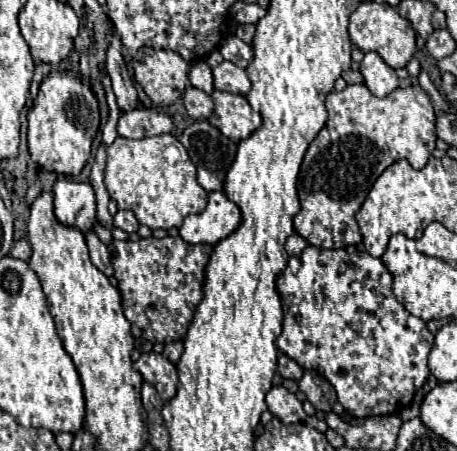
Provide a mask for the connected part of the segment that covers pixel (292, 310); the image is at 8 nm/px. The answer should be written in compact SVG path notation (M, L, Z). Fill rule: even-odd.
M309 245L299 257L291 257L287 261L285 271L277 279L277 289L279 289L281 301L283 301L283 331L277 337L277 349L281 353L285 353L287 357L293 357L303 369L317 369L317 373L321 373L333 385L339 403L349 413L353 413L355 417L363 417L363 419L377 417L377 415L389 415L389 413L395 413L399 409L405 409L413 401L415 393L425 385L425 381L429 377L427 355L429 355L431 345L433 345L433 333L429 333L429 329L427 329L427 325L425 325L423 319L411 315L395 299L391 287L393 287L393 275L389 273L389 269L383 265L381 259L375 259L375 257L371 257L367 253L353 253L353 255L349 255L345 249L333 249L333 251L329 251L329 249L319 249L319 247L313 247L313 245Z

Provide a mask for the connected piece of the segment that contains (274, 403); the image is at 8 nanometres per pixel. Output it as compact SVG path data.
M273 385L271 391L267 393L267 405L269 411L285 423L303 423L305 421L305 411L303 411L303 403L289 393L283 385Z

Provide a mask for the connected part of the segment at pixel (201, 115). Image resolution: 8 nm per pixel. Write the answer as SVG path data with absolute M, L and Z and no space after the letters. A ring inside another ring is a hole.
M189 87L183 95L183 101L185 101L185 109L191 117L195 119L207 119L211 113L213 113L213 101L207 93L203 93L201 89L195 89L195 87Z

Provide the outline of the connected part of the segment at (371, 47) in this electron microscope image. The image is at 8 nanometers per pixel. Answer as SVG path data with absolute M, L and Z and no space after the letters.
M359 3L357 9L349 17L349 39L363 53L375 51L383 57L383 61L393 67L405 67L407 61L415 53L415 31L407 19L403 19L391 5L387 3Z

